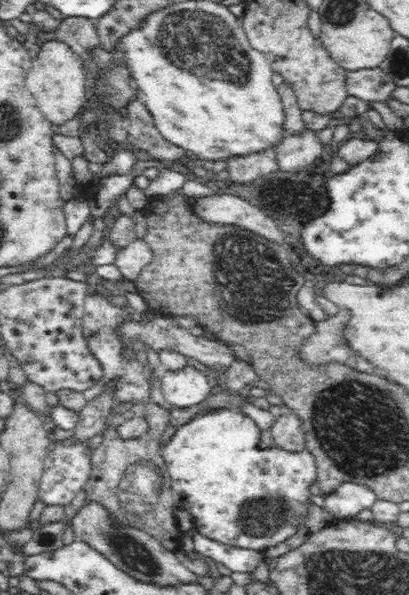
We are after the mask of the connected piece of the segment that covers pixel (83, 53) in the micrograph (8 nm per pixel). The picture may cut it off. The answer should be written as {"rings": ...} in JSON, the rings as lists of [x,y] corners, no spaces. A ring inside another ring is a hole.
{"rings":[[[66,17],[58,24],[58,29],[52,33],[52,38],[74,50],[82,62],[92,64],[96,58],[90,58],[88,50],[99,46],[100,37],[95,26],[95,20],[87,17]]]}

